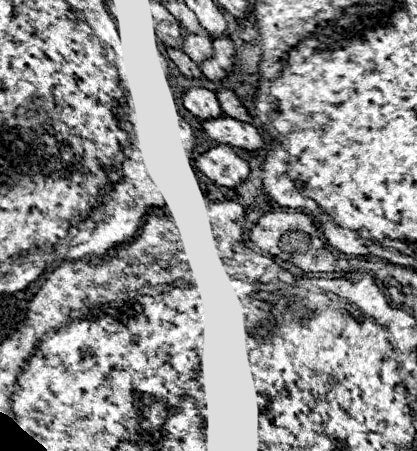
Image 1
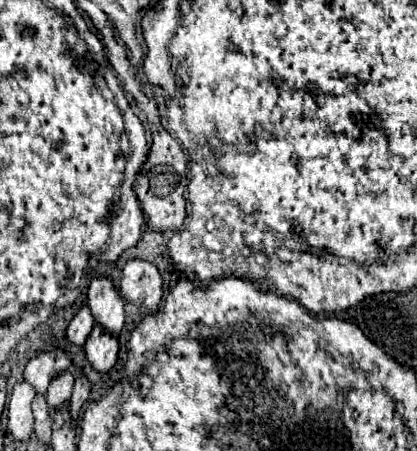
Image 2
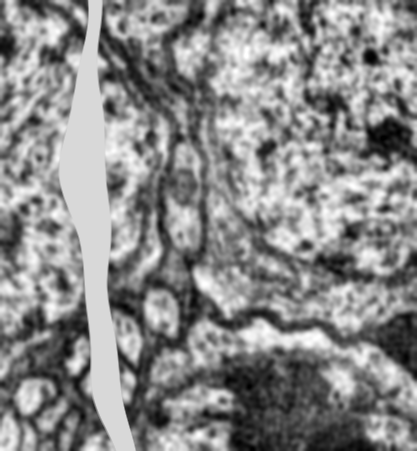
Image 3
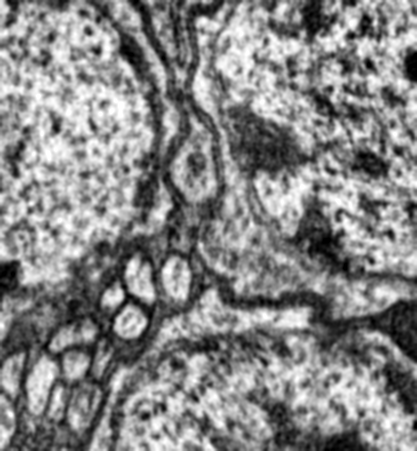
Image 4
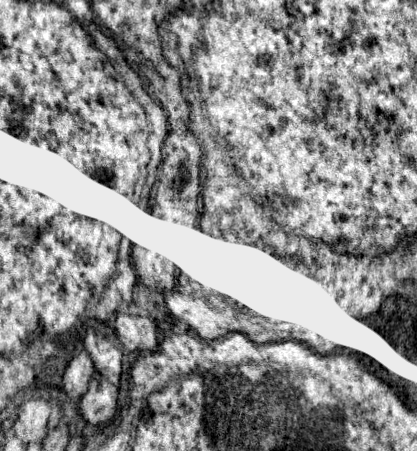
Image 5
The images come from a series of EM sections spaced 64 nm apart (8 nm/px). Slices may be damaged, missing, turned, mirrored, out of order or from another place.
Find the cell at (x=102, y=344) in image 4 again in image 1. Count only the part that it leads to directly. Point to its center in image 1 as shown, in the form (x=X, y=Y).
(x=189, y=69)

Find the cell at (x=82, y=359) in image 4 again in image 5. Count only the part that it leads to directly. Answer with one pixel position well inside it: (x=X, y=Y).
(x=55, y=447)

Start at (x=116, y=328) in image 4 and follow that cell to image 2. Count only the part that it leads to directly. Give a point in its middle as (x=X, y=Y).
(x=101, y=351)

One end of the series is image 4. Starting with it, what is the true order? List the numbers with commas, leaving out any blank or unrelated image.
4, 1, 2, 3, 5

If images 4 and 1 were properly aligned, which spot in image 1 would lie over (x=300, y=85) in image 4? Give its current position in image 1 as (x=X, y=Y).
(x=307, y=389)

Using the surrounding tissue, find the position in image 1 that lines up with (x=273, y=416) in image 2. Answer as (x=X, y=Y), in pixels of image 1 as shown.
(x=33, y=156)

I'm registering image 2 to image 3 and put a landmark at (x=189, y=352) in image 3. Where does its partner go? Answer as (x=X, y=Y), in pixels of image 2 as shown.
(x=171, y=325)

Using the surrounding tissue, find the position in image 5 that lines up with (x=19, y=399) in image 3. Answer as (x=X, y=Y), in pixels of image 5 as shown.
(x=25, y=412)

